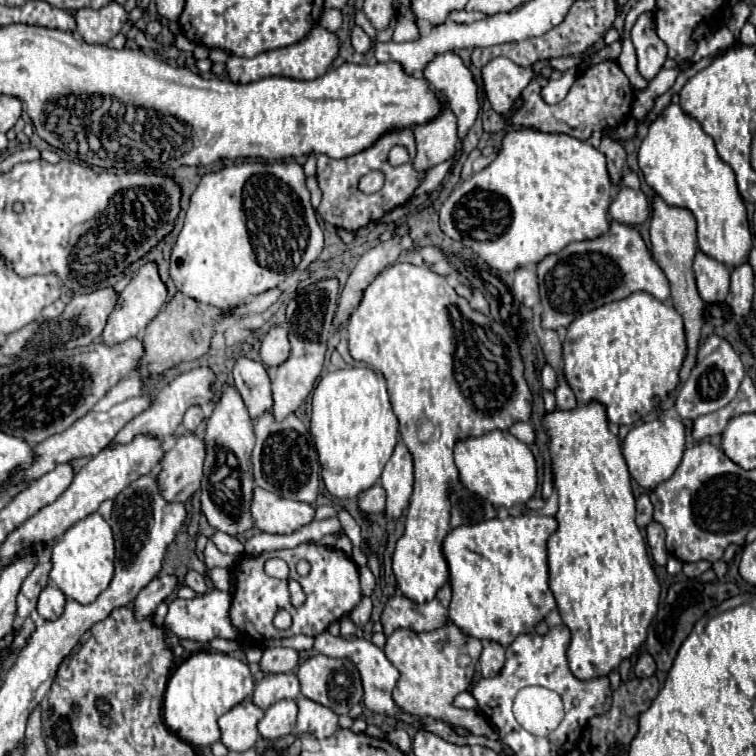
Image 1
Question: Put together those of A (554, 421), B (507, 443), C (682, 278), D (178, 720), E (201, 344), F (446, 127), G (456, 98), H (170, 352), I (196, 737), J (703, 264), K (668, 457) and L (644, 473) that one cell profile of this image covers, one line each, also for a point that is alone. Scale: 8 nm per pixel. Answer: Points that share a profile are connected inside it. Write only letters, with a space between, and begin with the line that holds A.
A
B
C
D I
E H
F
G
J
K L

